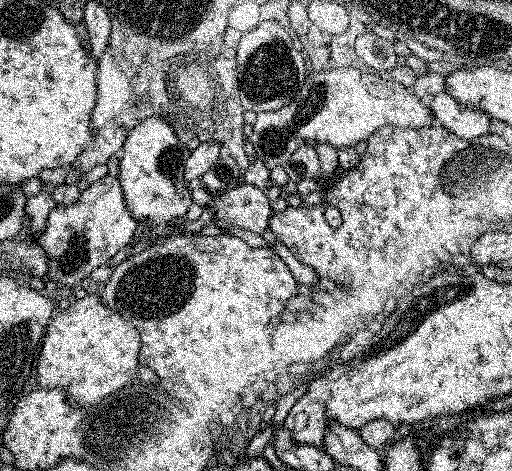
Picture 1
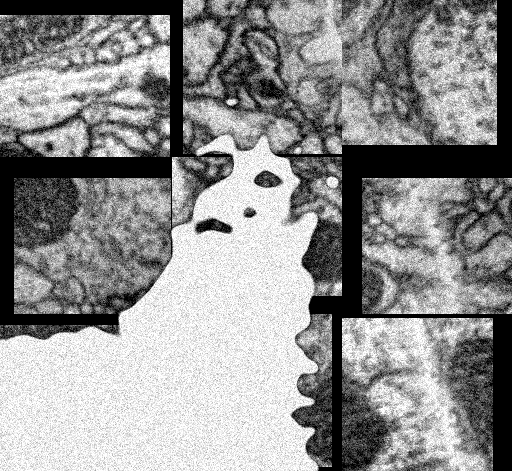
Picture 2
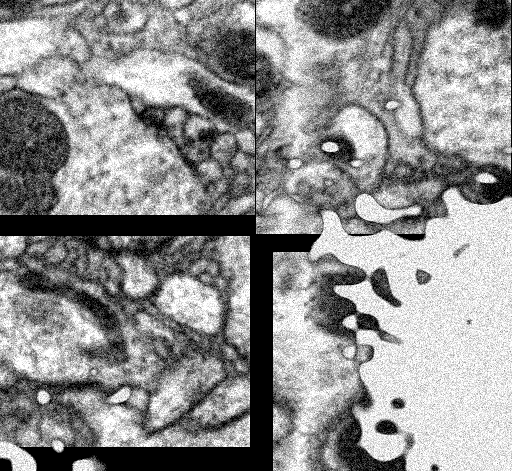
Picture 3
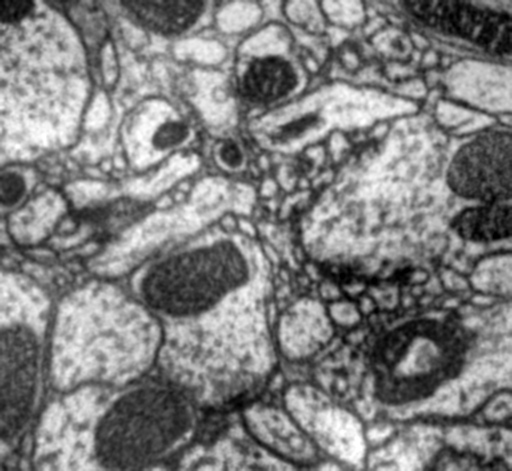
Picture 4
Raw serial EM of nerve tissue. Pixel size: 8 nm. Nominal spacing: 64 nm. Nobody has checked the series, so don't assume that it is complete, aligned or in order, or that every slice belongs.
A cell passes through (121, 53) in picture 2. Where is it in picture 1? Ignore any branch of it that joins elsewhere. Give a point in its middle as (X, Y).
(375, 52)

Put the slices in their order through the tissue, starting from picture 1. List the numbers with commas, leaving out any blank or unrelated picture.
1, 3, 4, 2

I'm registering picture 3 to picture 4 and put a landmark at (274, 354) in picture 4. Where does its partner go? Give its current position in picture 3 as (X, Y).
(225, 327)

